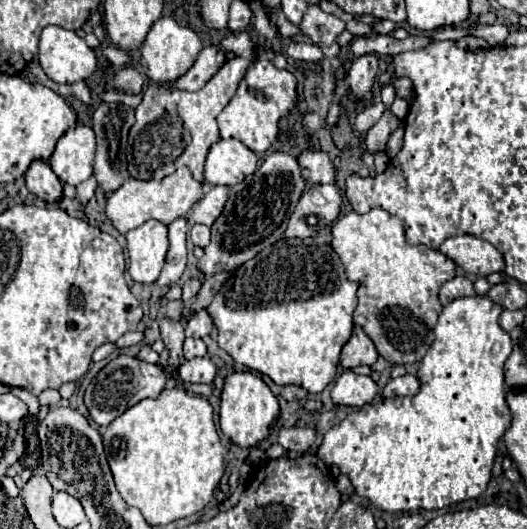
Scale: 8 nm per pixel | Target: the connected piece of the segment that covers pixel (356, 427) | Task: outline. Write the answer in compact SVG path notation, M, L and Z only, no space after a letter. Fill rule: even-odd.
M479 294L447 304L435 326L435 342L419 366L419 394L411 398L387 398L351 412L323 436L315 454L325 464L339 466L339 470L351 478L355 492L379 510L436 510L477 498L491 480L497 442L511 424L503 380L503 364L511 354L511 338L499 326L501 312L503 308L499 304Z

